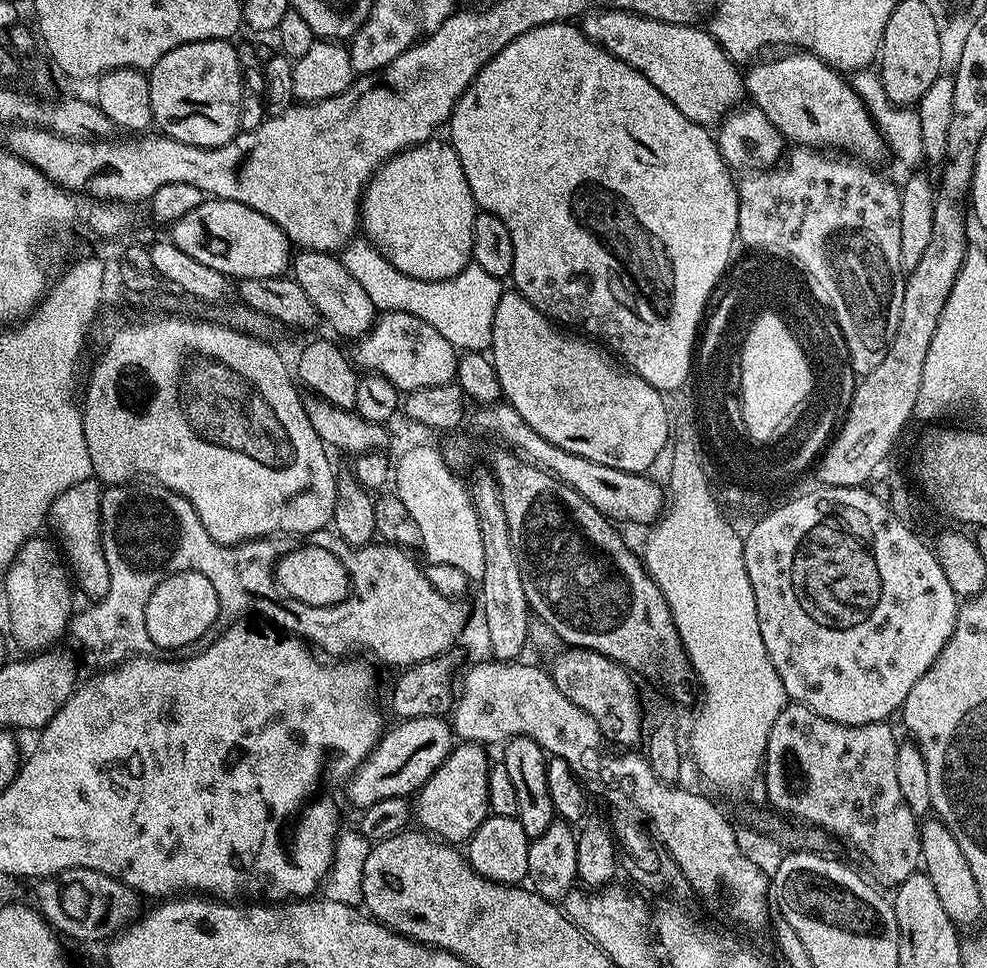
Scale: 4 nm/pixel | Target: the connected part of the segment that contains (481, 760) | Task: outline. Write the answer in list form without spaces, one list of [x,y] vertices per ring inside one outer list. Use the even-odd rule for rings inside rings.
[[[460,742],[438,766],[438,770],[420,789],[414,800],[414,820],[425,833],[444,842],[467,842],[490,815],[488,807],[488,769],[490,761],[485,745]]]

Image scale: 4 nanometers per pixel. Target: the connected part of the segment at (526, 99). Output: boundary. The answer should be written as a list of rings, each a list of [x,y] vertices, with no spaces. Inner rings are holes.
[[[572,22],[531,28],[514,38],[510,46],[494,54],[494,58],[482,66],[471,86],[458,98],[446,132],[452,135],[452,149],[458,154],[458,162],[462,162],[477,209],[502,218],[502,222],[506,222],[506,230],[510,230],[510,242],[514,242],[514,266],[510,280],[516,283],[513,284],[515,291],[557,325],[587,334],[607,346],[631,371],[637,372],[660,393],[669,394],[687,380],[689,383],[694,368],[694,349],[706,309],[717,285],[729,271],[732,243],[735,245],[738,240],[738,184],[735,179],[732,181],[733,173],[724,163],[713,133],[686,118],[670,98],[664,97],[662,91],[656,89],[642,73],[588,39]]]

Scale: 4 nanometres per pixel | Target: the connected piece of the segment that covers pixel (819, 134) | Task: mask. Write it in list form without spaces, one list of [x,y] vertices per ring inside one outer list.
[[[792,50],[787,54],[765,64],[753,63],[746,72],[746,92],[750,98],[752,95],[751,103],[774,122],[785,141],[817,150],[839,150],[861,162],[876,162],[872,160],[885,155],[884,138],[851,83],[810,52]]]

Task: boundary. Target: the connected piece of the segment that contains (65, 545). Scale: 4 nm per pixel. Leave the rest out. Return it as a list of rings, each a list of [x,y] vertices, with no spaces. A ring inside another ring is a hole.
[[[92,478],[75,483],[55,499],[49,508],[48,526],[56,532],[57,545],[63,554],[69,571],[76,576],[76,586],[89,601],[97,602],[105,598],[110,586],[110,574],[106,566],[105,554],[101,548],[100,506],[102,490]]]

